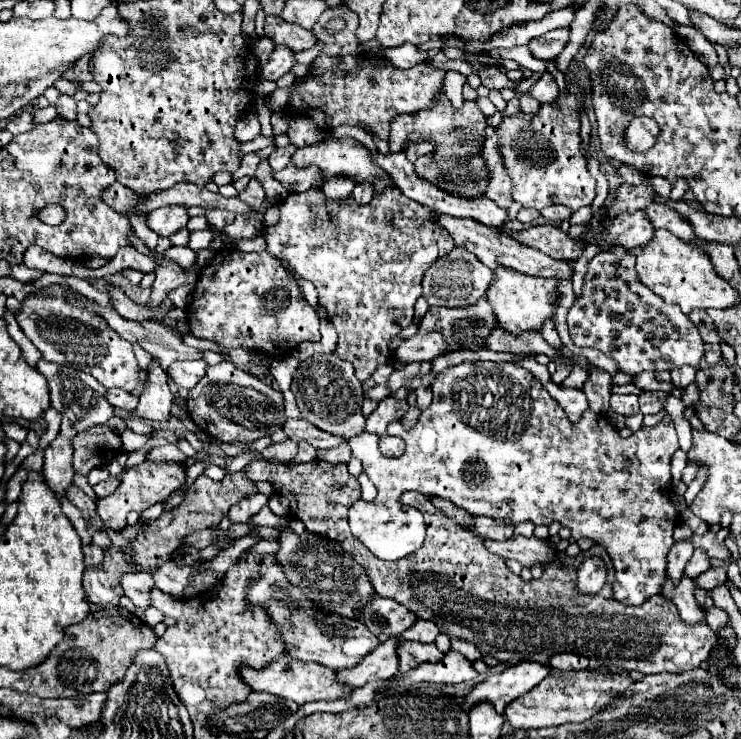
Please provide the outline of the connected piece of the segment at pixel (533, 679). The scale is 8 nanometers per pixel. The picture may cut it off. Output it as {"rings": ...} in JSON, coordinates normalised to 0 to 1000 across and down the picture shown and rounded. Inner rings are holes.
{"rings":[[[699,896],[696,901],[683,904],[677,912],[664,912],[653,923],[640,928],[640,934],[626,947],[626,961],[634,961],[640,953],[645,953],[650,947],[659,947],[667,953],[672,966],[680,966],[680,958],[691,947],[715,936],[742,909],[745,909],[745,904],[740,899]]]}

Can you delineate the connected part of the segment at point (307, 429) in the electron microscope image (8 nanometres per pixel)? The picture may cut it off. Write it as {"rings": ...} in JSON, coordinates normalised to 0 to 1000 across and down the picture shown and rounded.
{"rings":[[[386,568],[381,582],[394,598],[416,598],[424,606],[451,606],[464,598],[464,593],[445,590],[443,585],[432,585],[413,568]]]}

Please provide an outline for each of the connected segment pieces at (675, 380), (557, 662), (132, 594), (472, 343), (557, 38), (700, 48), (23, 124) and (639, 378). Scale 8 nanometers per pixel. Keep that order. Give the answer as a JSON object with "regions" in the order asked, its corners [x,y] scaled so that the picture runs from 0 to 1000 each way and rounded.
{"regions":[[[[923,495],[923,498],[915,498],[915,501],[907,501],[907,520],[910,520],[910,528],[918,530],[923,528],[928,520],[937,517],[937,509],[939,509],[939,501],[934,495]]],[[[753,885],[742,890],[742,901],[750,907],[785,907],[794,901],[794,890],[788,888],[777,888],[777,885]]],[[[167,777],[165,779],[165,793],[170,806],[181,815],[184,825],[181,831],[194,839],[192,828],[202,820],[202,801],[211,796],[208,785],[202,777]]],[[[656,401],[645,406],[645,411],[632,411],[629,417],[594,417],[580,414],[572,433],[564,441],[564,452],[570,449],[596,449],[596,455],[618,455],[623,460],[621,471],[648,474],[653,471],[656,455],[672,444],[672,433],[667,433],[667,419],[661,417]]],[[[767,35],[753,38],[729,51],[721,51],[715,57],[715,70],[721,70],[721,76],[729,81],[748,81],[761,68],[767,54],[769,54],[769,38]]],[[[912,32],[910,41],[918,49],[918,54],[923,54],[937,70],[942,70],[942,76],[947,76],[947,84],[955,92],[961,92],[961,89],[969,87],[969,73],[964,68],[961,57],[945,41],[939,41],[934,35],[920,35],[920,32]]],[[[30,152],[30,154],[19,157],[19,160],[13,160],[5,173],[8,173],[11,179],[16,179],[16,184],[24,184],[24,181],[30,181],[30,179],[35,179],[35,176],[43,173],[43,154]]],[[[866,503],[853,512],[853,520],[872,530],[904,530],[904,517],[888,517],[883,503]]]]}

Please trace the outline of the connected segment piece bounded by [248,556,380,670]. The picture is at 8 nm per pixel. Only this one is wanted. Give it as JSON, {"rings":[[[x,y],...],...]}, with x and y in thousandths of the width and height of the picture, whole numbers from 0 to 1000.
{"rings":[[[370,752],[356,755],[351,774],[354,782],[337,793],[335,812],[340,817],[354,817],[362,825],[364,839],[375,844],[383,861],[389,888],[410,896],[429,896],[448,907],[467,907],[478,904],[497,882],[502,882],[513,871],[513,866],[486,839],[470,839],[424,823],[413,804],[389,788],[381,766],[372,760]]]}

